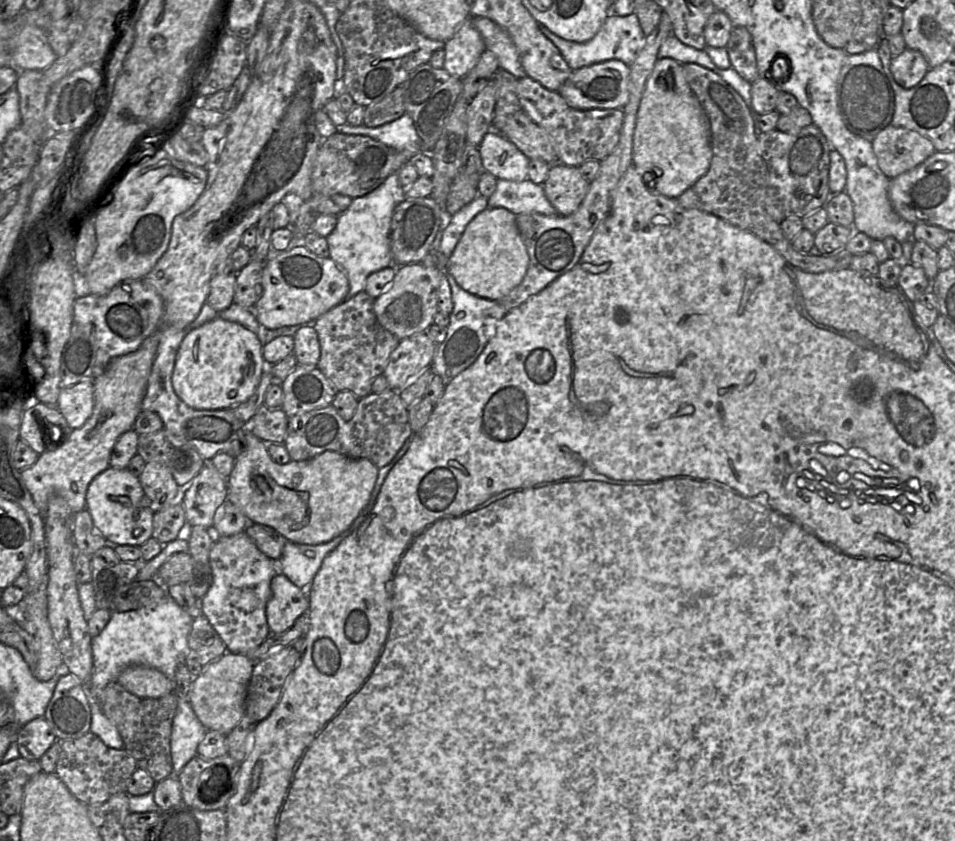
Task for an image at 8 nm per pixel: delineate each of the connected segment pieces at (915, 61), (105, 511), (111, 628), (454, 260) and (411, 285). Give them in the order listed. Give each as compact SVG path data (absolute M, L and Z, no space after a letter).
M906 48L899 56L892 58L890 70L901 87L910 89L922 81L930 67L921 52Z
M108 467L90 483L86 493L86 509L93 523L107 540L108 544L142 546L153 534L151 500L146 496L138 477L127 468Z
M170 596L157 604L150 604L131 611L112 611L102 632L92 637L93 671L87 691L92 700L119 674L129 666L146 666L159 670L174 681L176 669L182 662L188 648L188 637L194 617L180 607Z
M487 207L466 226L447 259L447 270L465 291L481 298L500 301L520 284L528 264L529 257L516 224L516 215L503 207Z
M423 263L397 266L391 284L375 298L373 310L378 322L399 340L426 331L438 312L438 289L441 271Z

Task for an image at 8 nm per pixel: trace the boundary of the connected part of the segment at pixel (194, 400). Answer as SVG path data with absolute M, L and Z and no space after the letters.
M217 316L189 330L175 359L172 385L177 396L197 410L231 409L248 400L267 368L258 335L243 325Z

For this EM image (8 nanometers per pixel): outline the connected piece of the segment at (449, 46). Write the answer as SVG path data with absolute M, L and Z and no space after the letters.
M469 17L444 43L443 68L452 76L462 79L477 64L485 51L484 41Z

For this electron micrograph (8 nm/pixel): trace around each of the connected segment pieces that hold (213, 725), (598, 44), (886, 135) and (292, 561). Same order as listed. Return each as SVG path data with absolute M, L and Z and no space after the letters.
M226 652L193 679L190 703L207 731L215 730L228 735L245 715L245 699L254 664L245 654Z
M611 12L597 34L591 40L584 43L562 39L544 25L539 26L541 32L558 48L572 71L612 59L620 60L630 66L636 60L646 41L646 35L643 33L635 13L627 16L618 16Z
M889 125L872 141L881 171L893 179L912 170L936 152L933 143L916 131Z
M348 528L332 540L317 545L286 541L280 559L274 561L277 563L278 572L284 574L300 589L307 589L311 585L324 558L351 533L353 531Z

